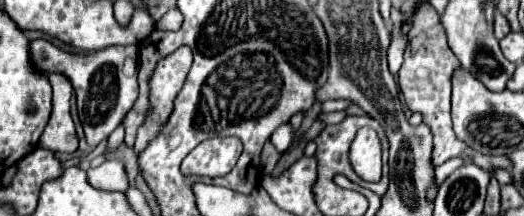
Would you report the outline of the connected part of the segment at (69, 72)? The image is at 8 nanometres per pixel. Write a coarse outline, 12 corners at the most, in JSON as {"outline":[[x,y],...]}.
{"outline":[[33,40],[31,62],[71,80],[87,144],[137,100],[137,46],[69,54]]}

